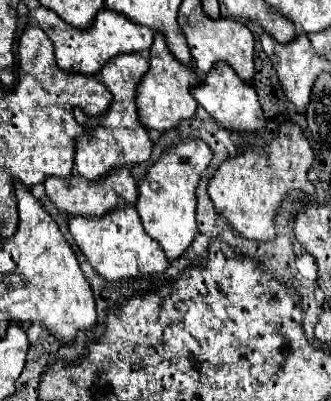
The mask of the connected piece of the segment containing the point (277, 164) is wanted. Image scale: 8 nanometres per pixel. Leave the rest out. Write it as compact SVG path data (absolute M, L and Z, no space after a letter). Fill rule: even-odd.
M291 120L281 122L277 128L277 136L271 140L271 154L267 150L259 152L245 146L241 154L237 154L235 158L227 158L209 180L209 196L217 210L243 238L259 242L273 240L273 218L281 200L291 190L301 190L303 194L315 192L313 184L307 180L307 170L313 160L313 150L303 130Z

